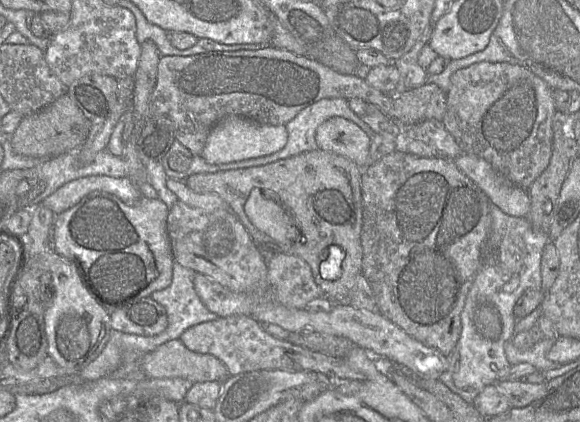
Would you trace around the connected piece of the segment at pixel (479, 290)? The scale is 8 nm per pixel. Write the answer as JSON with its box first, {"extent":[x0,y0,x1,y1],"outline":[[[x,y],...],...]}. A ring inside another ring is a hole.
{"extent":[439,202,562,403],"outline":[[[492,202],[490,212],[491,228],[482,245],[481,265],[461,313],[461,334],[448,355],[447,369],[439,378],[469,403],[487,385],[501,380],[511,365],[529,363],[541,372],[562,366],[547,357],[555,339],[544,338],[527,350],[518,349],[512,342],[517,321],[513,312],[516,301],[528,288],[541,288],[542,251],[550,240],[549,233],[533,230],[527,217],[508,215]],[[515,255],[519,258],[512,259]]]}

